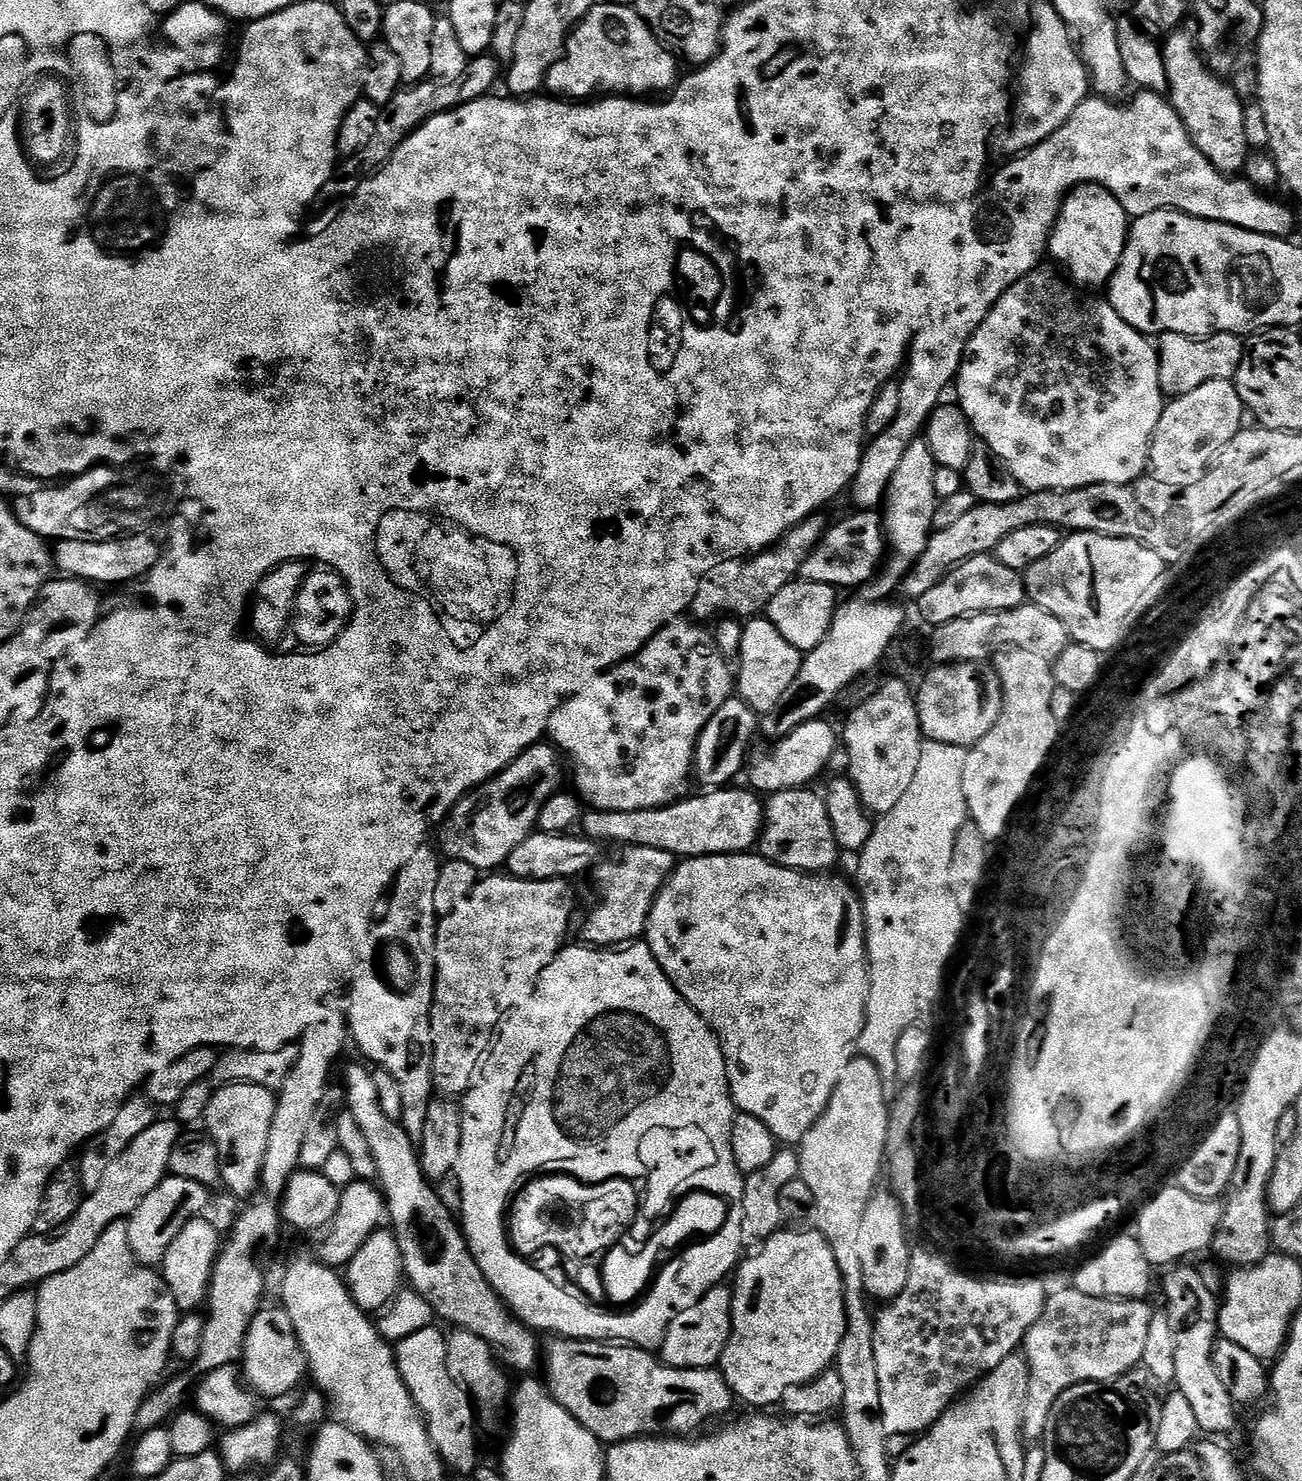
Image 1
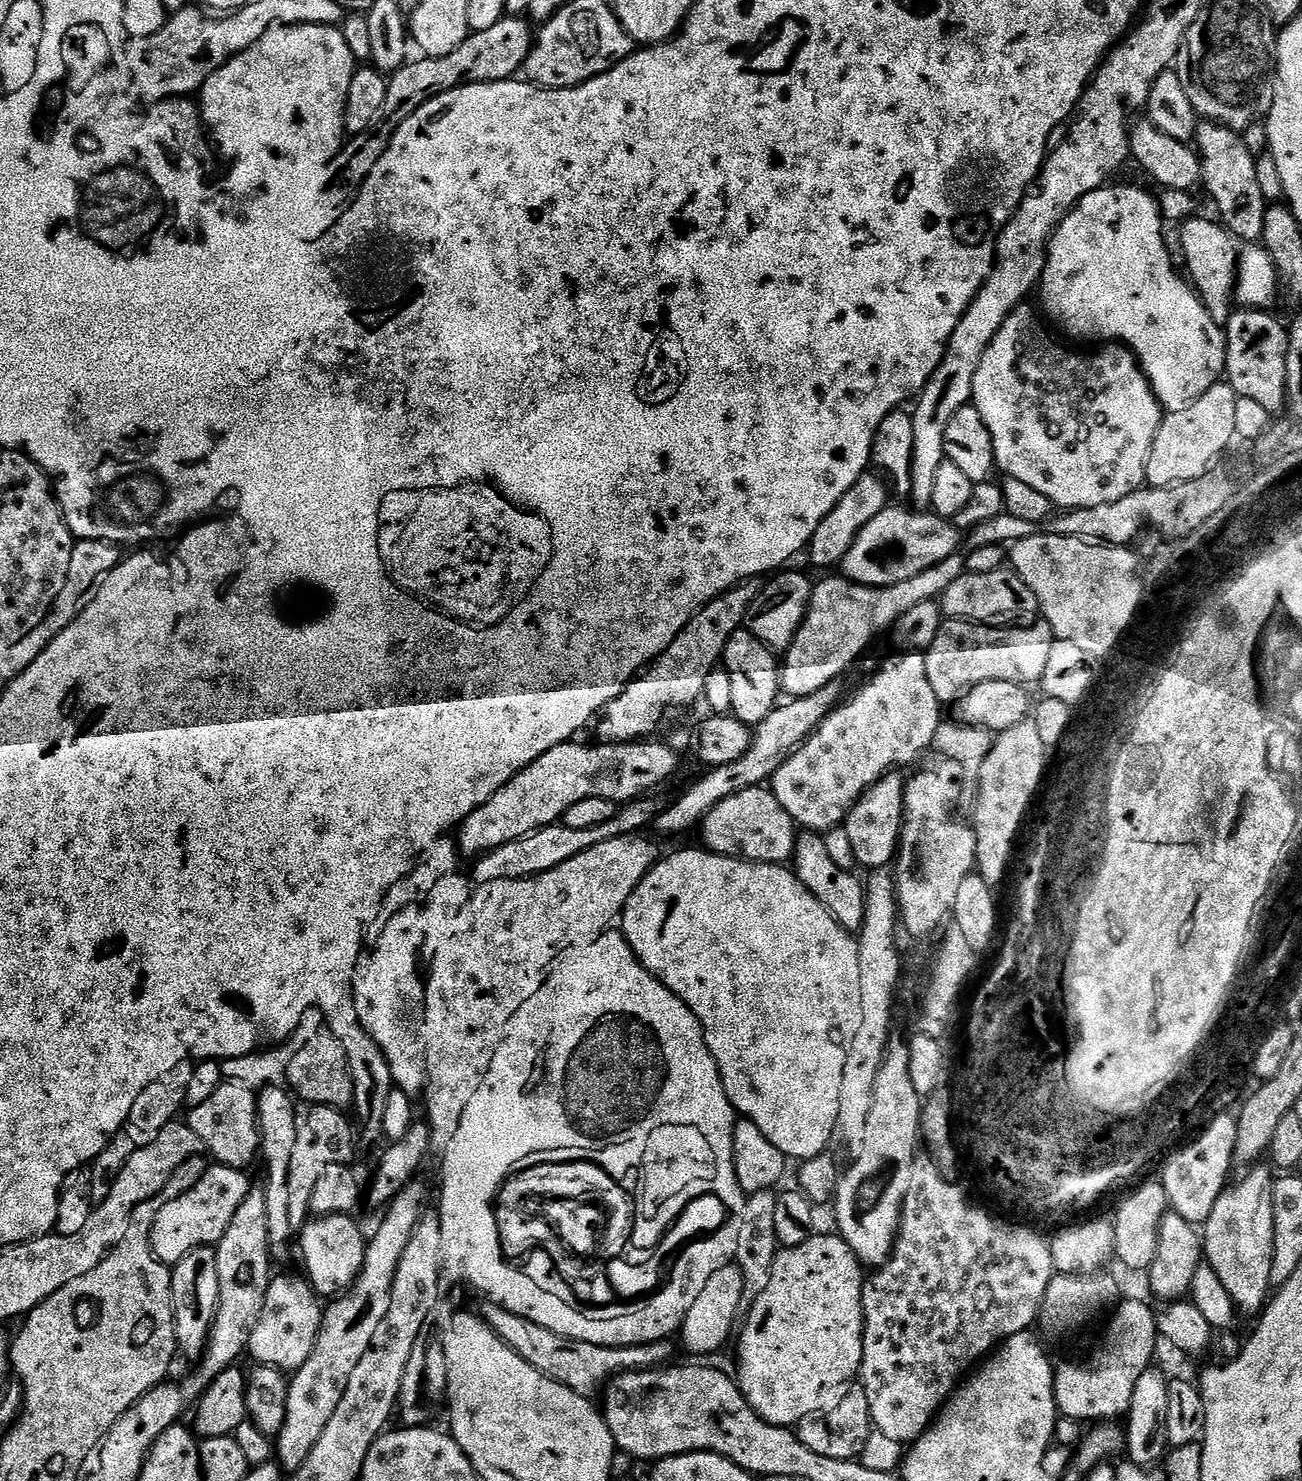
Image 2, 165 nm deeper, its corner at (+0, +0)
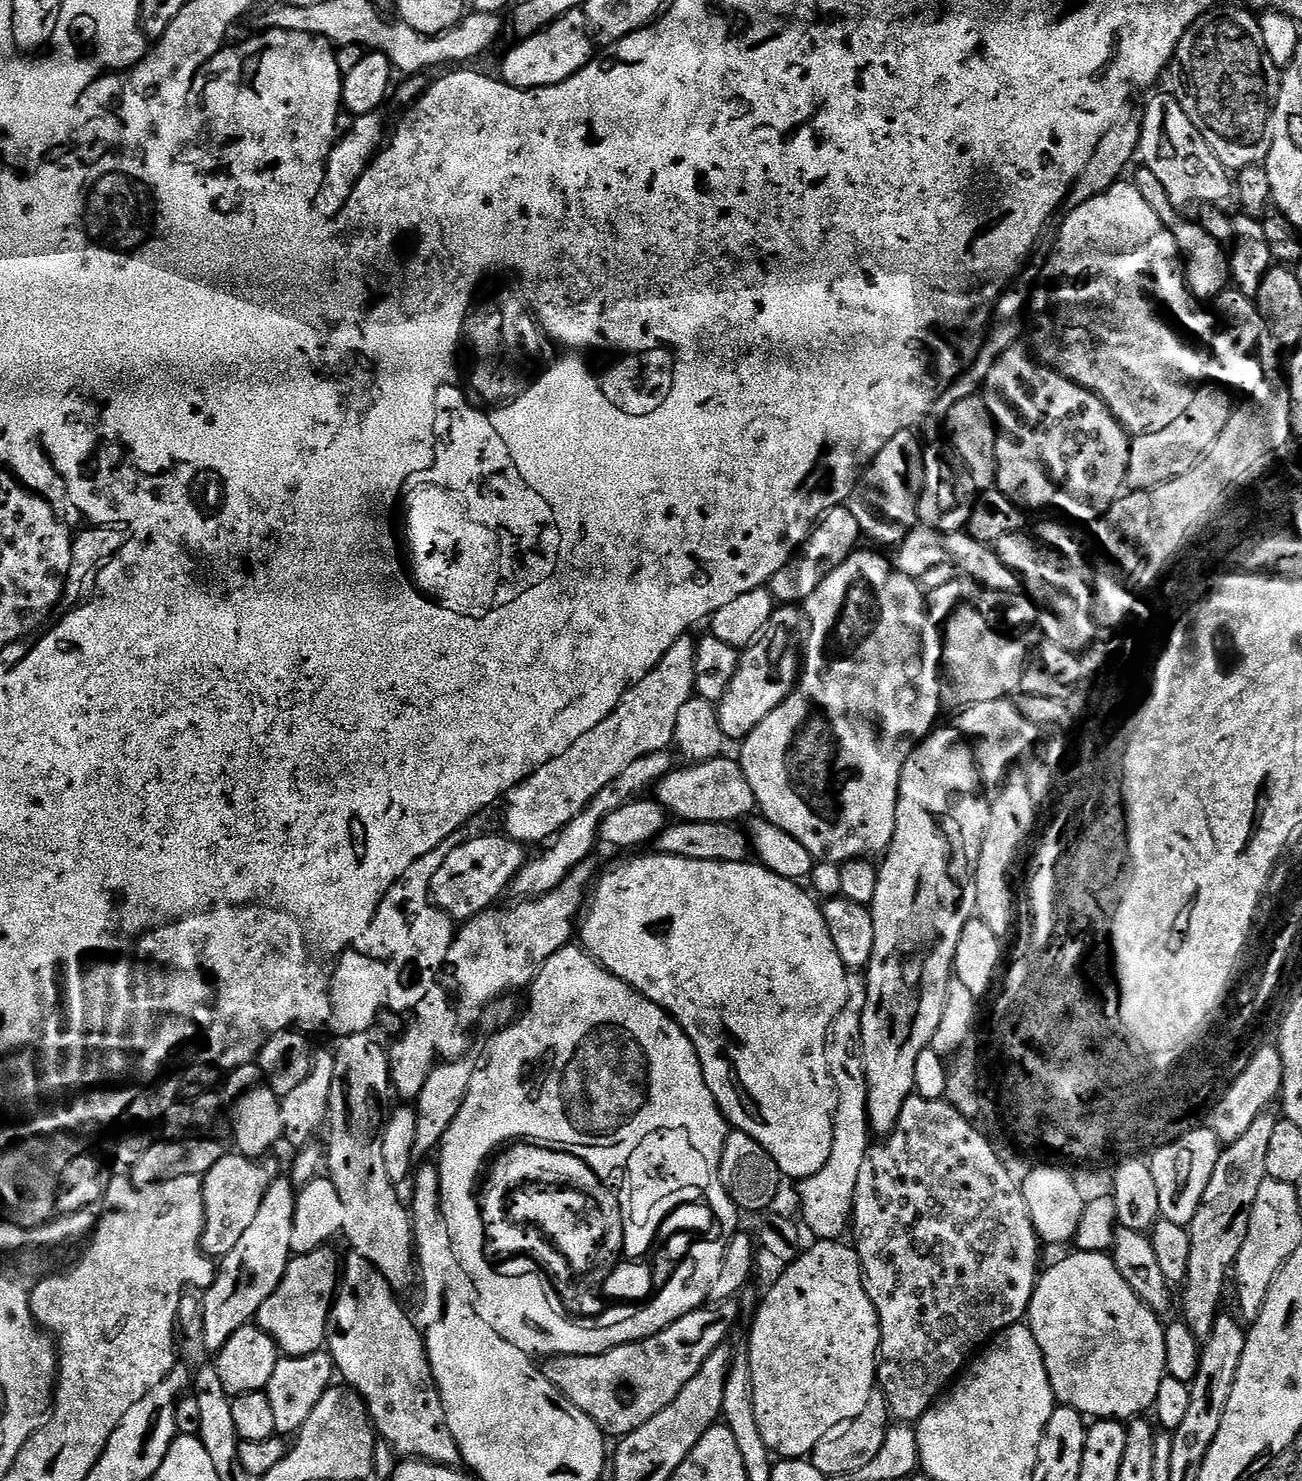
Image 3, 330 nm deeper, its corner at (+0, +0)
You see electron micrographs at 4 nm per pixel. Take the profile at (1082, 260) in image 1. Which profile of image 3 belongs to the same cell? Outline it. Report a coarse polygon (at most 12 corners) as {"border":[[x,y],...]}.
{"border":[[1135,183],[1075,205],[1030,296],[1040,363],[1133,437],[1214,364]]}

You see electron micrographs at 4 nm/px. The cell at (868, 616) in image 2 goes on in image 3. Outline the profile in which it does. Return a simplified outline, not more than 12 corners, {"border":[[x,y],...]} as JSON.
{"border":[[780,606],[718,701],[729,741],[796,689],[802,612]]}

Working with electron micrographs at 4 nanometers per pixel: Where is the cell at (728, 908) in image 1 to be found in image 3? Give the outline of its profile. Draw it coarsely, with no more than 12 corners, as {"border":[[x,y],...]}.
{"border":[[640,855],[579,943],[666,1009],[733,1129],[830,1158],[850,975],[759,862]]}

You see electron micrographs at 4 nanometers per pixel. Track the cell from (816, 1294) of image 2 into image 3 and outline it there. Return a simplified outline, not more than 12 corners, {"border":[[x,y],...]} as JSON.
{"border":[[821,1240],[746,1337],[754,1418],[804,1458],[878,1384],[855,1247]]}

